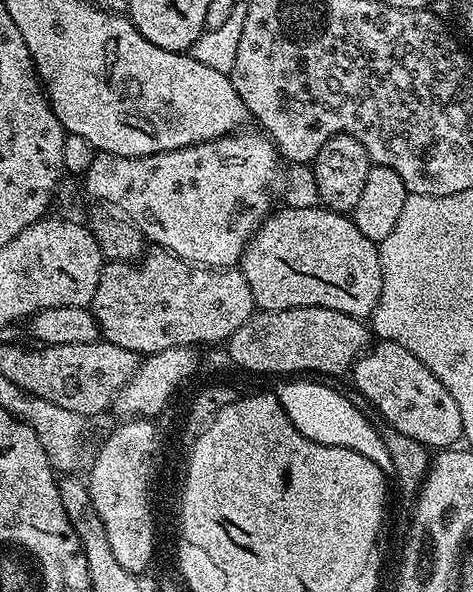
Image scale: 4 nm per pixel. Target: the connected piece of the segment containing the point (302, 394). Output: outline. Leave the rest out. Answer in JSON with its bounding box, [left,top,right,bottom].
[279,379,391,474]

